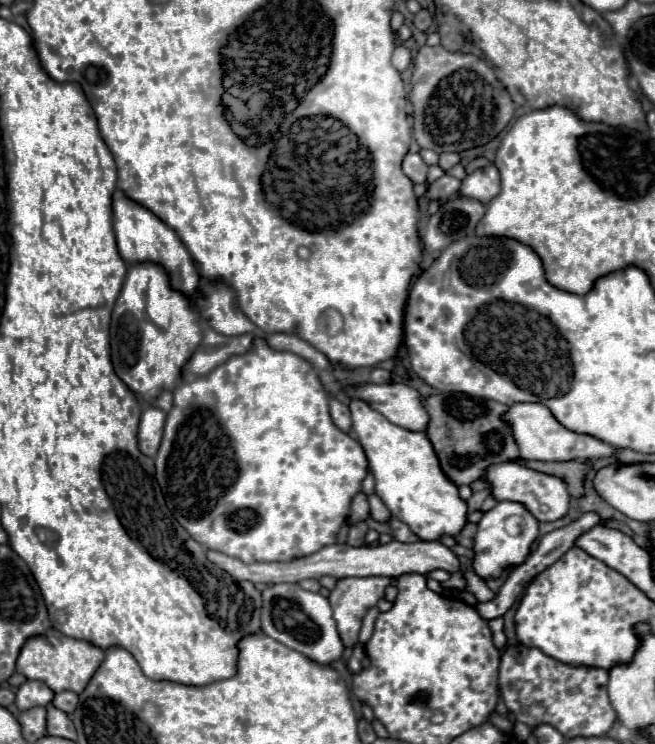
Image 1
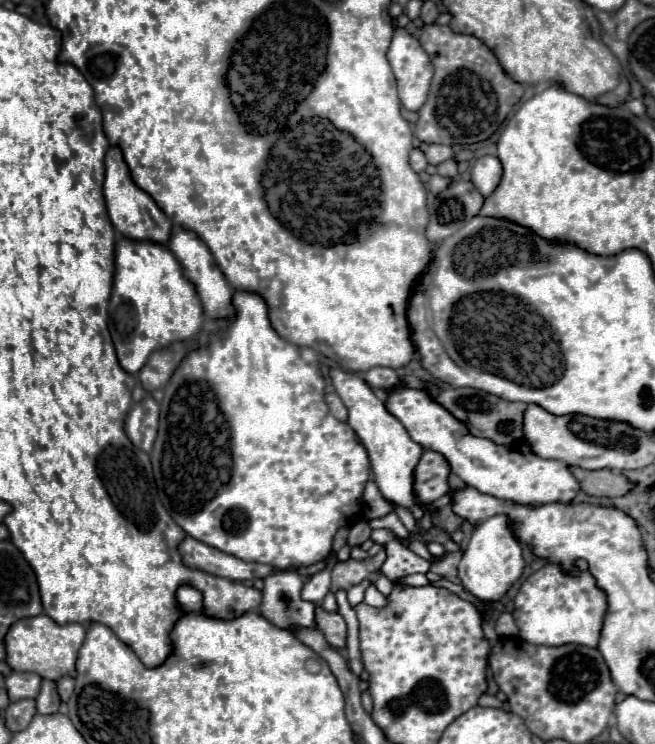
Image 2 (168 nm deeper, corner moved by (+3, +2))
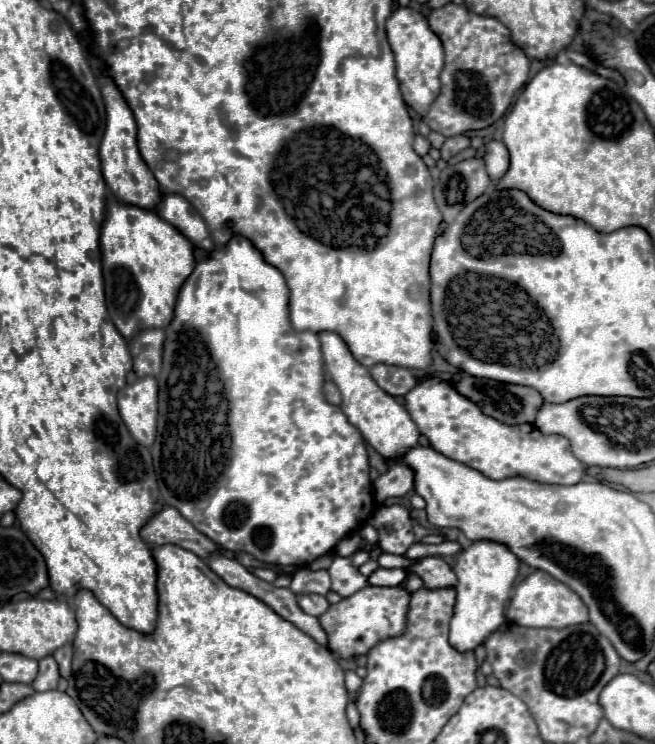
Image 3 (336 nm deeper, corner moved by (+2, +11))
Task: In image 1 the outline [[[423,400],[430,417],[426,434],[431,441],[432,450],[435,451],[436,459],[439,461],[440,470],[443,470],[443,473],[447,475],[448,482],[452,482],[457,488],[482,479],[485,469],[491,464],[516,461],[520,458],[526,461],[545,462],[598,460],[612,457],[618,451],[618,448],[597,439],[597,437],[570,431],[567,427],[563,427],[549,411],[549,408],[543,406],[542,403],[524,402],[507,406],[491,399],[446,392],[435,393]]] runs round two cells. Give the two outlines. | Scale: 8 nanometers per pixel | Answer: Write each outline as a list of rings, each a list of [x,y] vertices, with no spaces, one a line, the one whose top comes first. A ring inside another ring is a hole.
[[[439,392],[423,400],[430,417],[426,434],[432,450],[440,470],[457,488],[482,479],[491,464],[520,459],[514,431],[505,419],[509,406],[463,393]]]
[[[524,402],[511,404],[507,409],[505,419],[514,431],[515,442],[519,447],[519,458],[526,461],[598,460],[604,457],[612,457],[618,451],[618,448],[613,447],[610,443],[605,443],[601,439],[597,439],[597,437],[570,431],[567,427],[563,427],[549,411],[549,408],[543,406],[542,403]]]

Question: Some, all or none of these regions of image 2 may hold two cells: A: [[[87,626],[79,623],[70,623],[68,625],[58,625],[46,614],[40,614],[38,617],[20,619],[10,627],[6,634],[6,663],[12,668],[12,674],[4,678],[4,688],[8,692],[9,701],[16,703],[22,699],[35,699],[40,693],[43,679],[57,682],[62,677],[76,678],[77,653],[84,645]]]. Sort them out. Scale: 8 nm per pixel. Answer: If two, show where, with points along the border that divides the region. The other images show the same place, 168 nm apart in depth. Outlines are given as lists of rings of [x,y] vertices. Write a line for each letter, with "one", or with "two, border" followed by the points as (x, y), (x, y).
A: two, border (13, 671), (35, 672), (42, 679)

